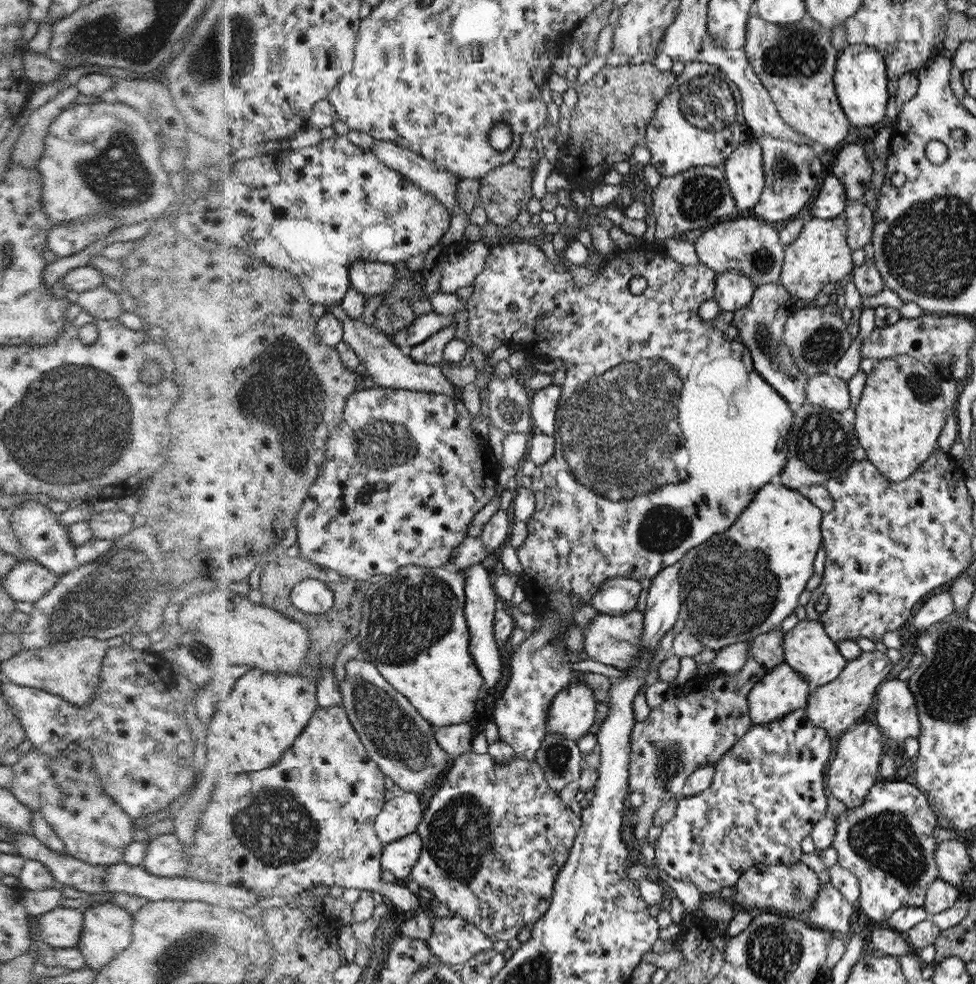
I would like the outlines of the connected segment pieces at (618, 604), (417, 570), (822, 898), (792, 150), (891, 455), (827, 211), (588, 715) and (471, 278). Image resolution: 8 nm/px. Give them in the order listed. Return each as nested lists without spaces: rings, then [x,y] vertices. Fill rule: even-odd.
[[[632,578],[608,579],[591,600],[591,605],[600,613],[620,616],[636,609],[642,589],[641,582]]]
[[[408,565],[391,575],[384,575],[382,580],[374,583],[367,592],[367,598],[363,608],[363,623],[361,624],[361,634],[359,643],[363,650],[363,658],[368,661],[376,662],[378,668],[384,673],[384,677],[388,678],[400,692],[404,692],[412,704],[416,704],[416,708],[420,708],[420,712],[424,712],[423,716],[432,725],[437,728],[440,726],[452,726],[465,724],[472,718],[472,712],[476,708],[476,700],[480,696],[482,690],[482,673],[478,672],[470,650],[468,650],[469,628],[467,619],[467,575],[465,571],[457,571],[456,573],[446,570],[446,567],[428,568],[418,565]]]
[[[824,883],[808,918],[820,929],[847,936],[852,913],[852,903],[831,883]]]
[[[767,134],[757,140],[763,148],[762,161],[767,178],[763,196],[758,206],[754,208],[754,214],[768,223],[792,218],[806,206],[810,196],[816,192],[818,180],[822,180],[824,176],[824,166],[816,158],[812,145],[798,144],[783,138],[767,136]]]
[[[905,354],[880,359],[865,377],[864,390],[855,408],[855,435],[866,450],[867,459],[888,481],[907,480],[934,454],[938,436],[947,424],[943,378]]]
[[[828,175],[824,179],[820,196],[813,201],[810,216],[819,217],[822,220],[836,219],[847,209],[846,185],[840,177]]]
[[[582,680],[561,691],[552,700],[548,732],[578,742],[596,720],[596,702],[592,690]]]
[[[482,241],[472,242],[467,250],[456,252],[444,266],[442,290],[456,294],[458,290],[474,284],[476,277],[483,272],[488,253],[489,249]]]

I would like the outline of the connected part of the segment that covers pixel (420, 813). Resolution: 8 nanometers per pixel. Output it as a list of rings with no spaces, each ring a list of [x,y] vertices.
[[[398,791],[390,795],[384,811],[380,814],[380,838],[387,845],[418,833],[426,815],[427,810],[418,793]]]

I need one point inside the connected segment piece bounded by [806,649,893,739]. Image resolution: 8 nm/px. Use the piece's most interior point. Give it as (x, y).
(836, 706)

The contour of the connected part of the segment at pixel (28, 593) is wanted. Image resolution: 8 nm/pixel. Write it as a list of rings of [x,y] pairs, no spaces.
[[[26,558],[18,561],[2,578],[3,587],[15,601],[32,602],[49,595],[60,576],[50,572],[38,561]]]

